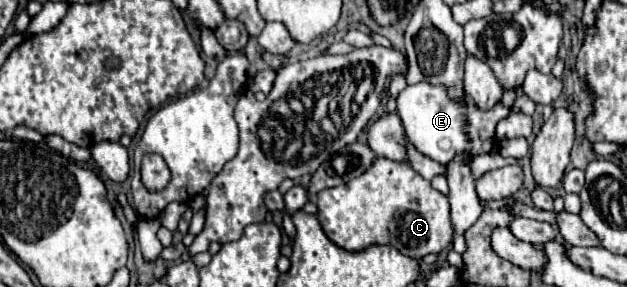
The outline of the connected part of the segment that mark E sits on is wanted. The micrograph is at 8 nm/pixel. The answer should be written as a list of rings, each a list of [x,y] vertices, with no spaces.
[[[418,82],[406,86],[398,94],[398,116],[414,148],[434,162],[446,166],[458,154],[476,158],[480,154],[490,154],[496,150],[500,144],[496,138],[496,124],[510,116],[510,108],[498,102],[494,108],[482,110],[470,100],[452,100],[448,96],[448,88],[442,84],[434,86],[428,82]]]

